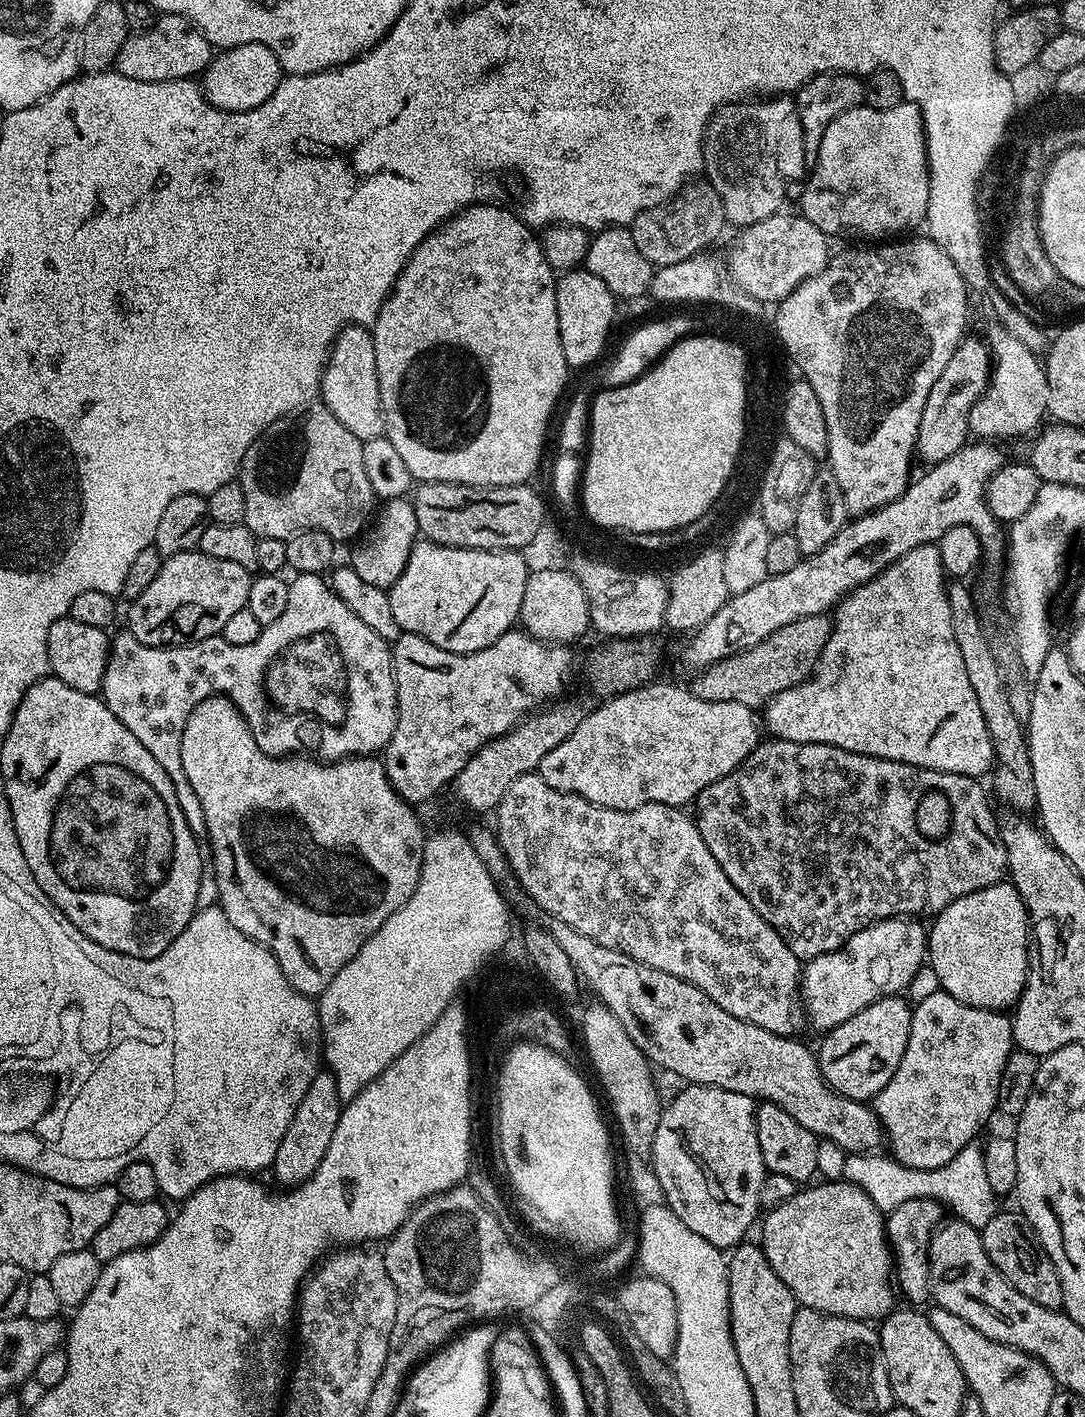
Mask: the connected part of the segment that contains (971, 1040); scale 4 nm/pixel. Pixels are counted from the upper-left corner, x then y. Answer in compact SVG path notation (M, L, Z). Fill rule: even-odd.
M935 991L922 997L920 1005L912 1008L910 1038L902 1062L892 1075L892 1081L874 1098L875 1119L883 1135L888 1135L892 1143L891 1159L918 1171L945 1167L975 1141L992 1111L997 1111L1002 1070L1006 1070L1006 1062L1014 1051L1012 1021L1007 1015L998 1010L963 1004L949 992Z

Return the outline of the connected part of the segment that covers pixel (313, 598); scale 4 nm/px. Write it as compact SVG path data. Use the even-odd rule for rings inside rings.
M302 572L293 575L288 586L288 601L286 602L286 610L282 610L282 618L278 618L278 622L263 625L260 629L260 637L254 642L250 642L250 646L230 646L230 642L226 642L223 635L218 635L205 640L197 640L191 644L151 648L137 642L131 634L123 635L117 640L115 637L110 644L109 668L107 675L104 676L102 699L109 710L116 715L118 722L122 722L122 726L126 726L126 730L130 730L130 734L134 734L134 738L138 738L138 742L142 742L142 746L146 746L146 750L150 750L150 754L154 754L158 766L162 766L162 770L166 770L166 774L178 794L178 804L182 806L184 817L188 825L194 830L203 829L204 815L202 814L202 806L196 801L196 795L190 786L190 778L186 778L186 770L182 770L180 743L182 742L184 723L188 721L188 716L207 696L223 694L231 698L240 707L244 721L250 726L250 730L254 734L254 742L258 742L258 746L268 756L283 757L285 754L295 753L292 752L295 748L309 748L312 751L309 753L319 754L325 761L332 762L347 754L379 753L387 748L392 740L392 731L396 729L396 683L394 682L392 650L389 641L374 634L374 630L370 630L370 626L366 626L366 622L362 622L362 618L358 618L358 614L354 614L354 610L350 610L350 606L346 606L346 602L336 593L331 583L323 575L315 572Z

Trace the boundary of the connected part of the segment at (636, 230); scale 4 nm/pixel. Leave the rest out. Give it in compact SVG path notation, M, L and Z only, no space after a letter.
M691 184L681 187L673 195L662 216L661 213L645 210L631 224L630 231L638 250L642 250L642 258L646 258L654 266L665 268L699 257L700 251L707 244L714 243L719 238L720 231L726 228L722 198L718 198L711 184Z

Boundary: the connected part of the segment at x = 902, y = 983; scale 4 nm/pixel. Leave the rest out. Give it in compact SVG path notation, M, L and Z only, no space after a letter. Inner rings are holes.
M893 918L855 932L844 947L824 956L816 956L802 968L802 990L812 1000L812 1024L831 1030L846 1022L875 1000L903 993L926 960L926 928L916 918Z

